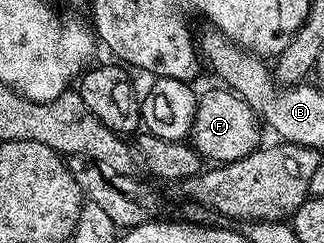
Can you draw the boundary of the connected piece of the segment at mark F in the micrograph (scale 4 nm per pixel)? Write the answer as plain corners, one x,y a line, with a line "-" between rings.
208,90
199,95
196,111
194,112
194,124
190,135
190,145
200,153
201,159
212,164
223,164
242,160
250,152
254,152
261,145
261,123
256,113
231,90

